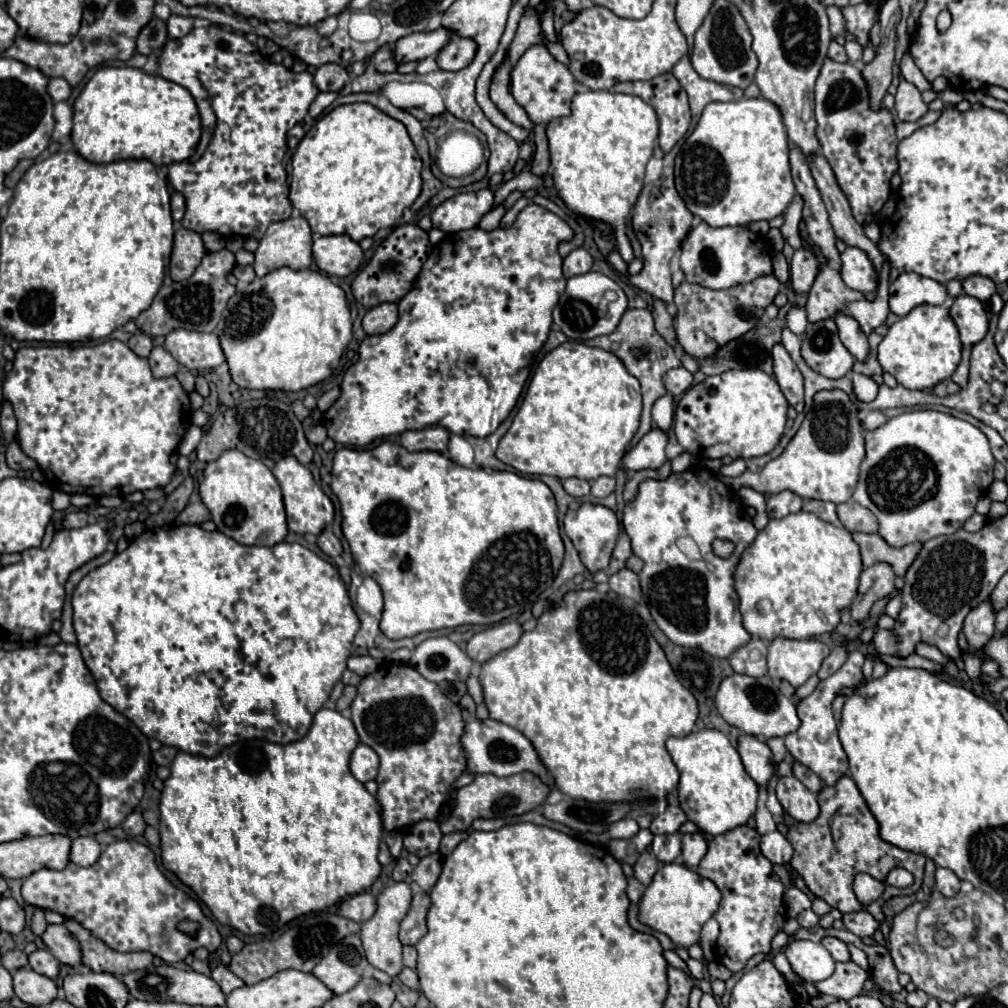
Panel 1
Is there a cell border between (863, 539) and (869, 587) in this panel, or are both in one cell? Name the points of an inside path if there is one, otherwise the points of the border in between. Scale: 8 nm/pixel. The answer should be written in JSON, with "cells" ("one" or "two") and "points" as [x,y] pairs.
{"cells":"two","points":[[865,568],[871,567],[872,565],[876,565],[876,563],[884,562],[888,563],[889,566],[892,566],[892,569],[894,571]]}

